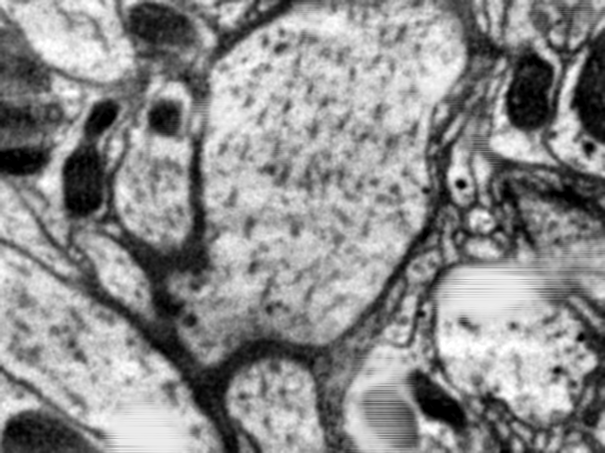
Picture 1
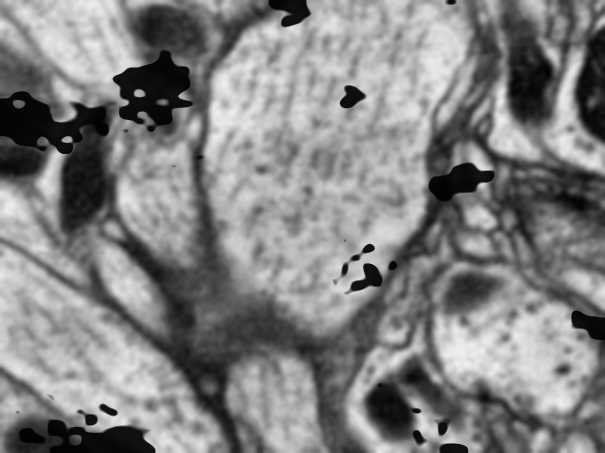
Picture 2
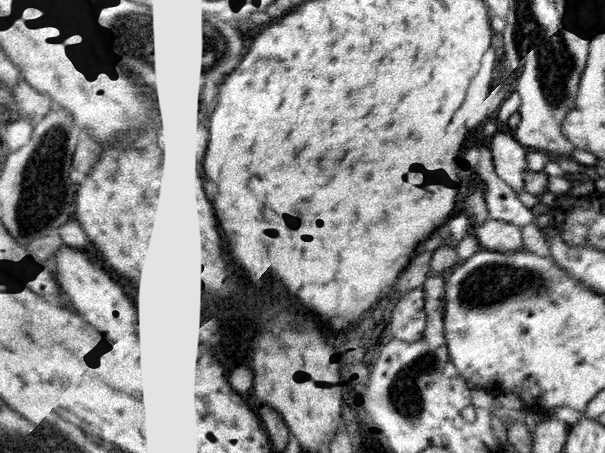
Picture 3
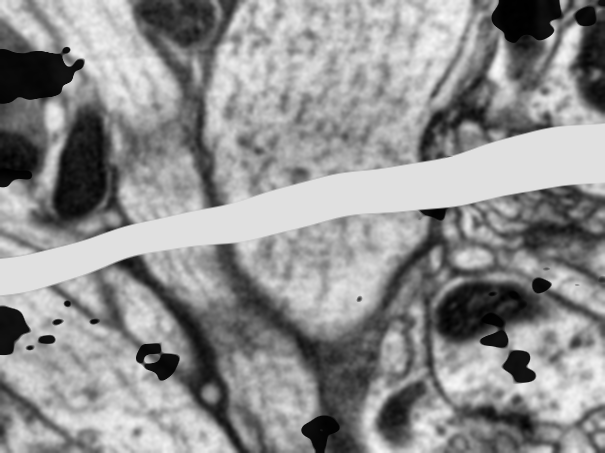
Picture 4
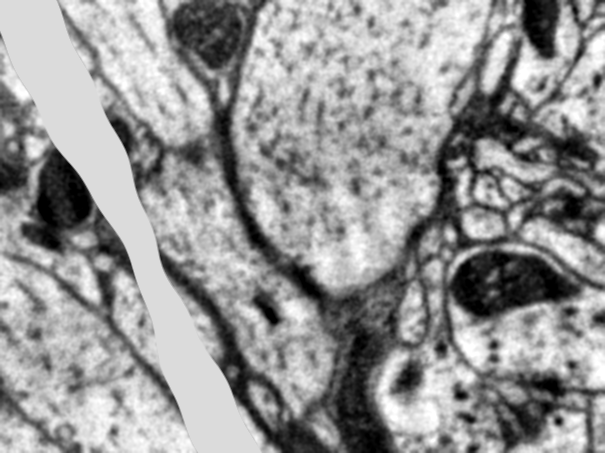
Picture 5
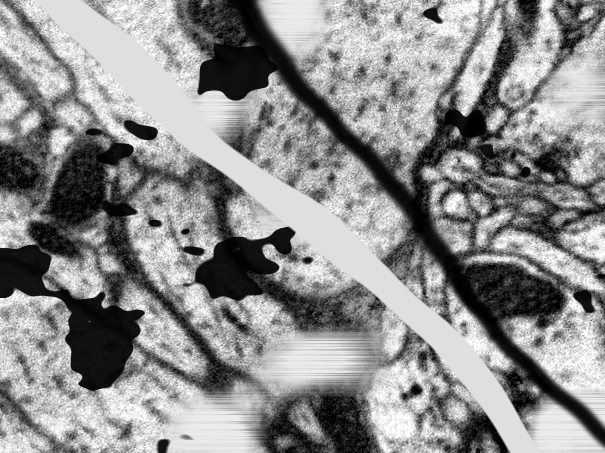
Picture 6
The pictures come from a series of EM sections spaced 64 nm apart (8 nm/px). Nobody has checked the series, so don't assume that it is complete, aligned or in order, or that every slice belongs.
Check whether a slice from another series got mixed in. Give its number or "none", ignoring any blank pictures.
none

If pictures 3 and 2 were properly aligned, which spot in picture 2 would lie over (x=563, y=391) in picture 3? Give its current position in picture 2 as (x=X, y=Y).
(x=550, y=398)

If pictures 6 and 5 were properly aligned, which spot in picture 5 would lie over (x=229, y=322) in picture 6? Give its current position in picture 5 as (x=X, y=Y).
(x=256, y=306)

